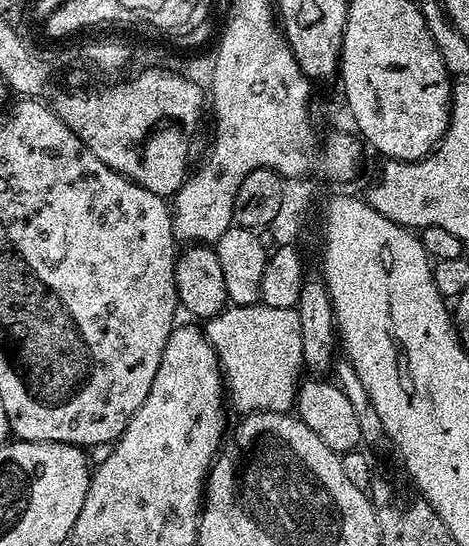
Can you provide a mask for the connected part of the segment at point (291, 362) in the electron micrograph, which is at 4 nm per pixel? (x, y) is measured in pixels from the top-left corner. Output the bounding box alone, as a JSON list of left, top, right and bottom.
[203,304,303,415]

